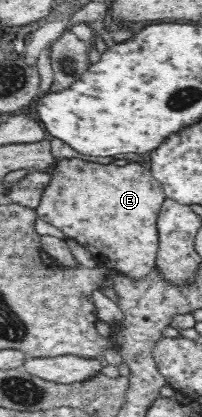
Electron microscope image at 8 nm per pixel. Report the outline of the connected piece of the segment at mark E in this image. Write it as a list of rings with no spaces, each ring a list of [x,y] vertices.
[[[60,158],[48,170],[51,182],[35,210],[40,221],[60,229],[113,271],[140,279],[156,266],[156,221],[167,197],[148,168],[133,161],[120,166]]]

